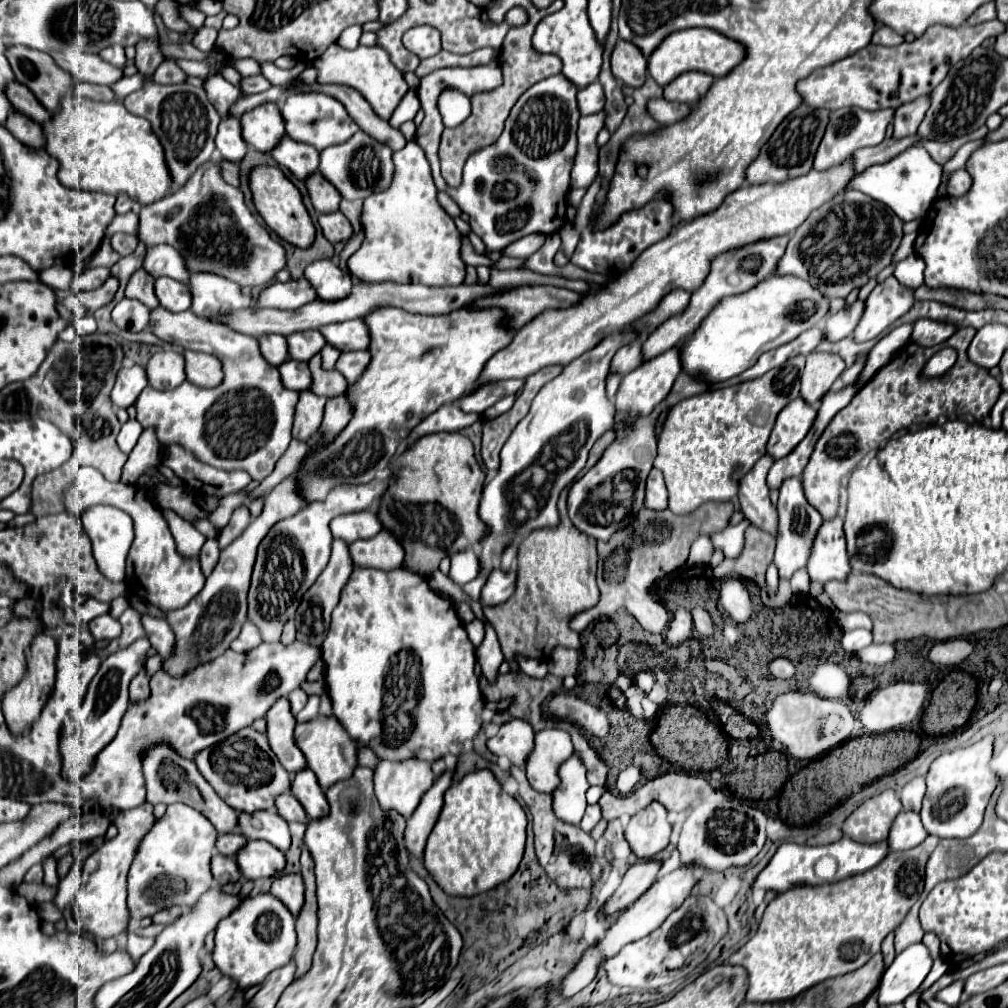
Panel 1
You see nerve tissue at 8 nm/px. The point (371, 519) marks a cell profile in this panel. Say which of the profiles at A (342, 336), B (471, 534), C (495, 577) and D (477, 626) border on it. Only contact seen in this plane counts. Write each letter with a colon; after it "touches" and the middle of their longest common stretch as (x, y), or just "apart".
A: apart
B: touches (379, 518)
C: apart
D: apart

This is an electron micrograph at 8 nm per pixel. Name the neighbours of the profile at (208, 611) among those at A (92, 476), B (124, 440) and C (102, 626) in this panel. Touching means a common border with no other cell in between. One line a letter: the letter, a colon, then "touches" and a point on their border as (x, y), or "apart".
A: touches (189, 600)
B: apart
C: apart

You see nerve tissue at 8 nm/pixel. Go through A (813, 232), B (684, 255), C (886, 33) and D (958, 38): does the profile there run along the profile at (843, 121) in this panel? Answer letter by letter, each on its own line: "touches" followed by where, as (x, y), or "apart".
A: apart
B: touches (830, 167)
C: apart
D: touches (863, 108)

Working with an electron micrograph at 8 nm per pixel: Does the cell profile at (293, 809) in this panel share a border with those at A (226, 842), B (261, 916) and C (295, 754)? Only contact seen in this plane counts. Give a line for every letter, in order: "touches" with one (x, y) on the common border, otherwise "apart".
A: apart
B: apart
C: apart

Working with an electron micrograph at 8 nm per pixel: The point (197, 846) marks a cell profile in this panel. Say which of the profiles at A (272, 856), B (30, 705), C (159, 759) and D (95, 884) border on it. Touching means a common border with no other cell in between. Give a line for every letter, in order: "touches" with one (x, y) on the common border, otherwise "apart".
A: apart
B: apart
C: touches (197, 811)
D: touches (128, 871)

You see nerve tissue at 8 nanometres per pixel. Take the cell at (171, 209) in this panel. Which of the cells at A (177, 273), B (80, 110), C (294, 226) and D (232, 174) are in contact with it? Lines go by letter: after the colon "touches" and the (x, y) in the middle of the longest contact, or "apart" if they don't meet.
A: touches (176, 250)
B: touches (156, 201)
C: touches (273, 233)
D: touches (225, 179)

